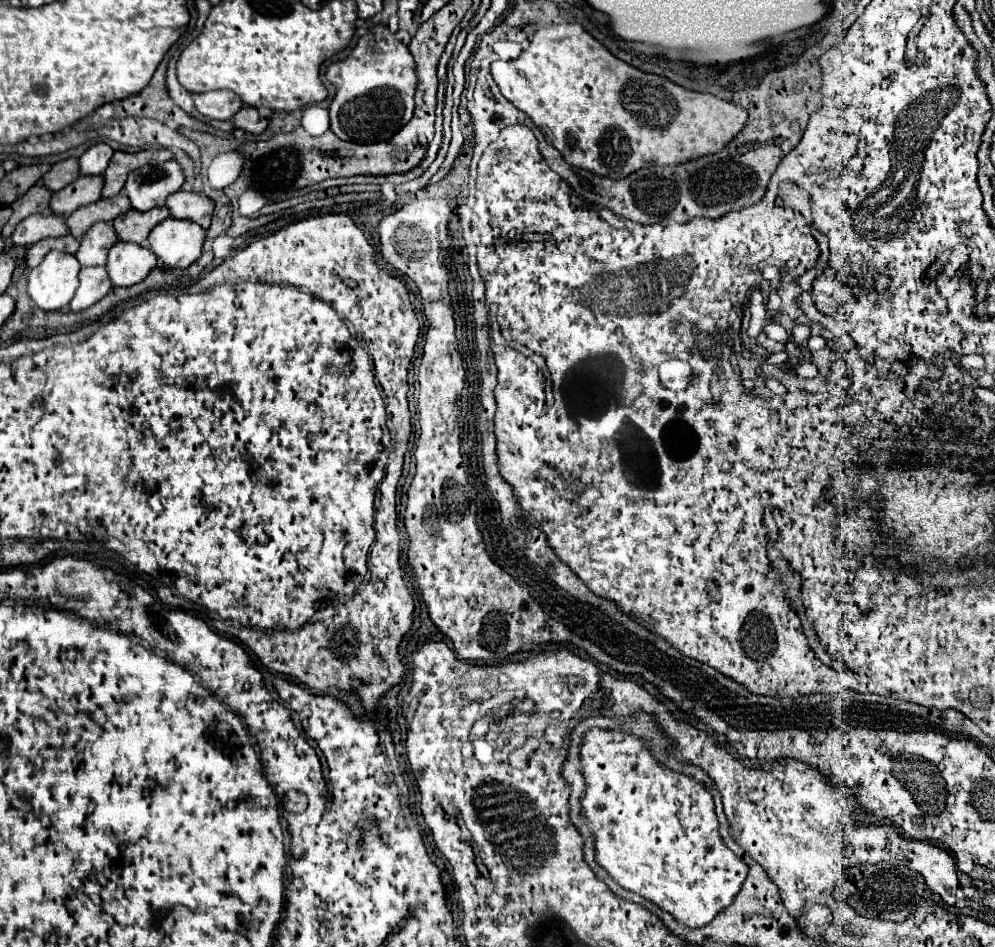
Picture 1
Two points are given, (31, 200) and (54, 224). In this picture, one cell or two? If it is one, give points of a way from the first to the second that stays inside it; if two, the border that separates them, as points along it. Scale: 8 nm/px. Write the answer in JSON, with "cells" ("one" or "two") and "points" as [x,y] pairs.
{"cells":"two","points":[[10,241],[12,233],[20,221],[36,213],[48,214],[51,212]]}

